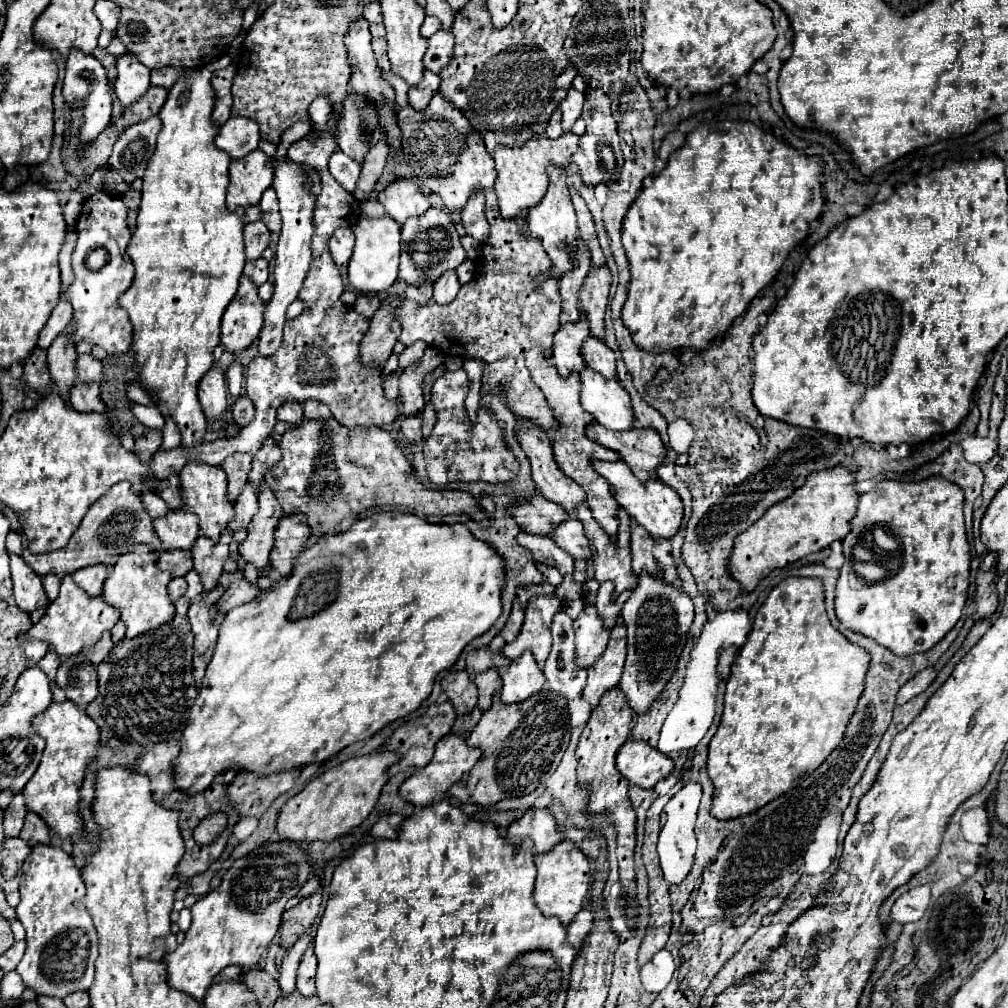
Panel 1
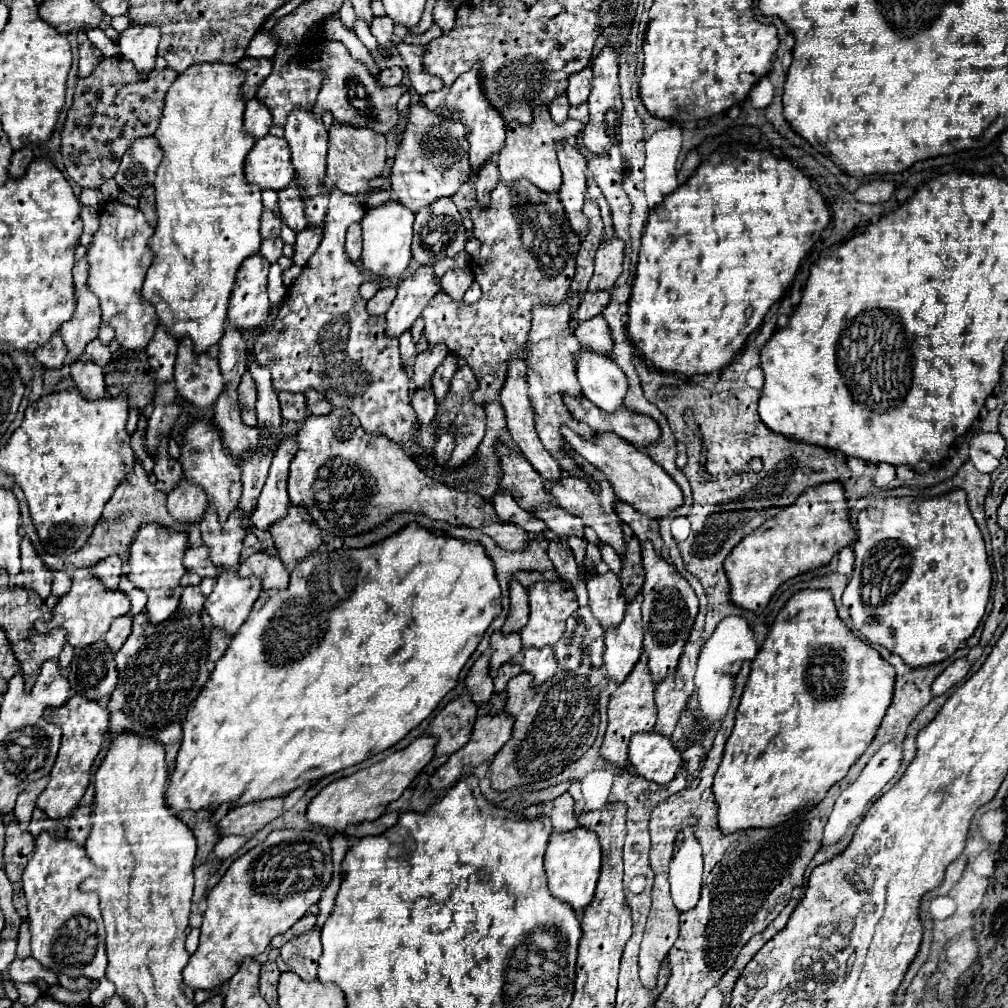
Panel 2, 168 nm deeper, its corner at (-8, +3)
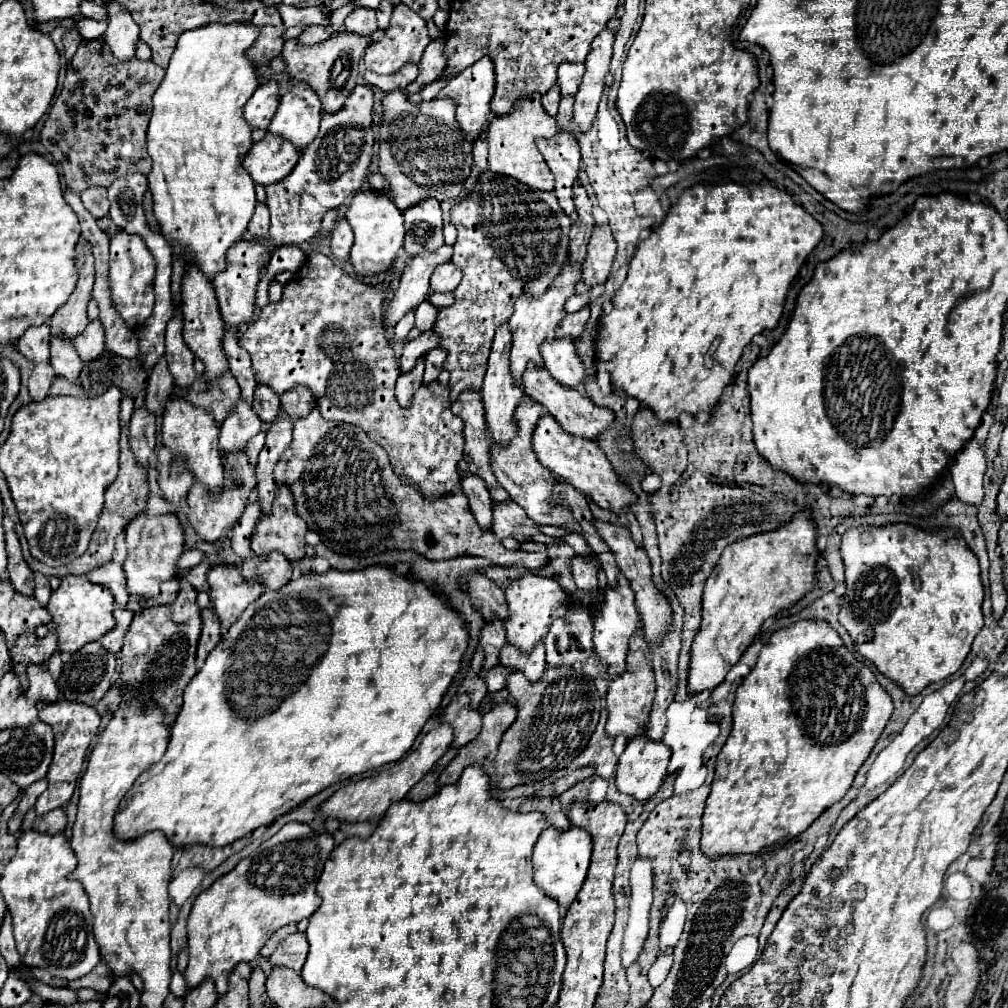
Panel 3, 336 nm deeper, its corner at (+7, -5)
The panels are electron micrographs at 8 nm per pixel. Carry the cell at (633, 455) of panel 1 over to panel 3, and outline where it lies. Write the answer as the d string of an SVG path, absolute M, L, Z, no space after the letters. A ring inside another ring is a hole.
M529 363L529 367L523 373L523 387L525 387L527 395L531 395L537 403L547 407L547 411L557 419L557 423L571 435L595 441L595 437L601 435L603 431L607 431L607 427L611 427L611 423L615 421L615 413L611 413L607 407L595 405L579 389L569 389L569 387L563 387L563 385L555 383L555 379L549 375L549 371L539 369L533 363Z

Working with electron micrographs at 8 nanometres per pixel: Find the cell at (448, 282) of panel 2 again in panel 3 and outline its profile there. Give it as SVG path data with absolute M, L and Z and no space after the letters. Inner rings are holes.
M445 263L437 267L431 275L431 291L433 293L453 293L461 283L461 269L453 263Z

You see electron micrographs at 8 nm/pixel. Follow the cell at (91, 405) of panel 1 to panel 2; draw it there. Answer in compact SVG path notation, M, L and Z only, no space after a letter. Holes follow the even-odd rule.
M80 355L78 359L74 359L70 363L70 375L76 383L76 387L80 389L80 393L84 393L90 399L98 399L104 397L104 373L102 367L92 363L88 355Z

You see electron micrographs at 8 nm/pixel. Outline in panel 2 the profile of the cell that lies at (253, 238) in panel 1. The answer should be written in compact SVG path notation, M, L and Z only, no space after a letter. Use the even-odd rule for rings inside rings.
M270 209L262 211L262 227L260 227L262 237L278 237L280 225L282 225L282 221L274 211L270 211Z

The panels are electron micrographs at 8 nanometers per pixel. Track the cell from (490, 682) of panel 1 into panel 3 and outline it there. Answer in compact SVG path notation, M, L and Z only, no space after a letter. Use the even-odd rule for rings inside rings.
M495 665L491 671L487 671L485 681L487 681L487 689L489 689L489 693L495 693L495 691L503 689L509 673L511 673L511 669L507 669L507 667L501 669L501 665Z

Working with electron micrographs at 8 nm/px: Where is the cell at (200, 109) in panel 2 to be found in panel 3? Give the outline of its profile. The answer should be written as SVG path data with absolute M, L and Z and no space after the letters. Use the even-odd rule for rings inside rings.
M211 23L185 31L177 41L177 49L169 61L165 79L153 95L153 113L147 129L147 151L153 159L147 175L149 189L153 193L153 213L169 247L173 249L175 243L181 245L185 269L201 267L209 281L225 269L225 255L237 241L243 239L257 205L255 183L241 167L241 161L253 143L251 129L243 119L243 107L261 81L243 51L251 47L255 39L257 27L249 23Z

